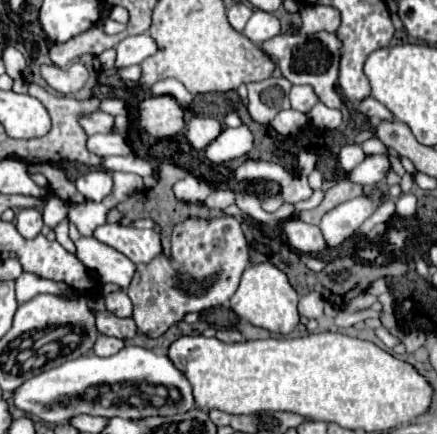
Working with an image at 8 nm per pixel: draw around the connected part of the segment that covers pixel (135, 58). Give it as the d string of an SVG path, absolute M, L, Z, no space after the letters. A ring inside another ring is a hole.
M140 33L140 35L132 35L122 39L116 45L116 61L114 61L114 69L104 69L104 75L114 75L118 69L126 69L130 65L142 63L146 57L156 53L156 41L148 35L148 33Z

